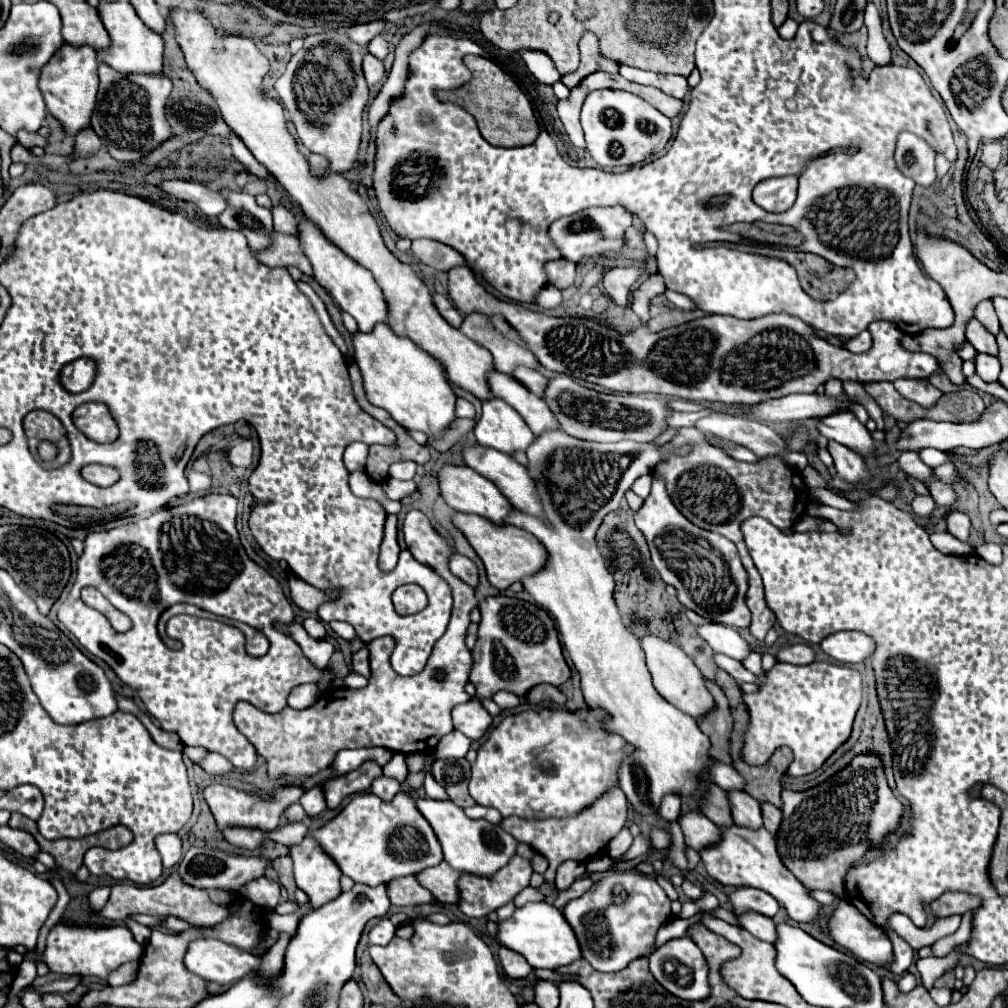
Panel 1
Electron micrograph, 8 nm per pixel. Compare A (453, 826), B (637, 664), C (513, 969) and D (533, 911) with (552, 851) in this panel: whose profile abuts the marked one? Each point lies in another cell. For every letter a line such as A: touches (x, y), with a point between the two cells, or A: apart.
A: touches (508, 833)
B: touches (622, 790)
C: apart
D: apart

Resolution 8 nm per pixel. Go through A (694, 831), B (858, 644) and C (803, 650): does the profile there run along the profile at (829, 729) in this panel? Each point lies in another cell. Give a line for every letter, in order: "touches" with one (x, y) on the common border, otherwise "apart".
A: apart
B: touches (843, 664)
C: touches (795, 664)

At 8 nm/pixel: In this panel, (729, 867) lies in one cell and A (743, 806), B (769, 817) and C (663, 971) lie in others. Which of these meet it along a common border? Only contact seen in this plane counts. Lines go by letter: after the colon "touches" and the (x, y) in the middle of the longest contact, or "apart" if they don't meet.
A: touches (747, 827)
B: touches (769, 833)
C: apart

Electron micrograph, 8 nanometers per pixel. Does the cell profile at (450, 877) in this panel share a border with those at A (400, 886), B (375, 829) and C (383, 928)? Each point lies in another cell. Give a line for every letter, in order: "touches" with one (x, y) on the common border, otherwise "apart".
A: touches (425, 888)
B: touches (429, 867)
C: apart

